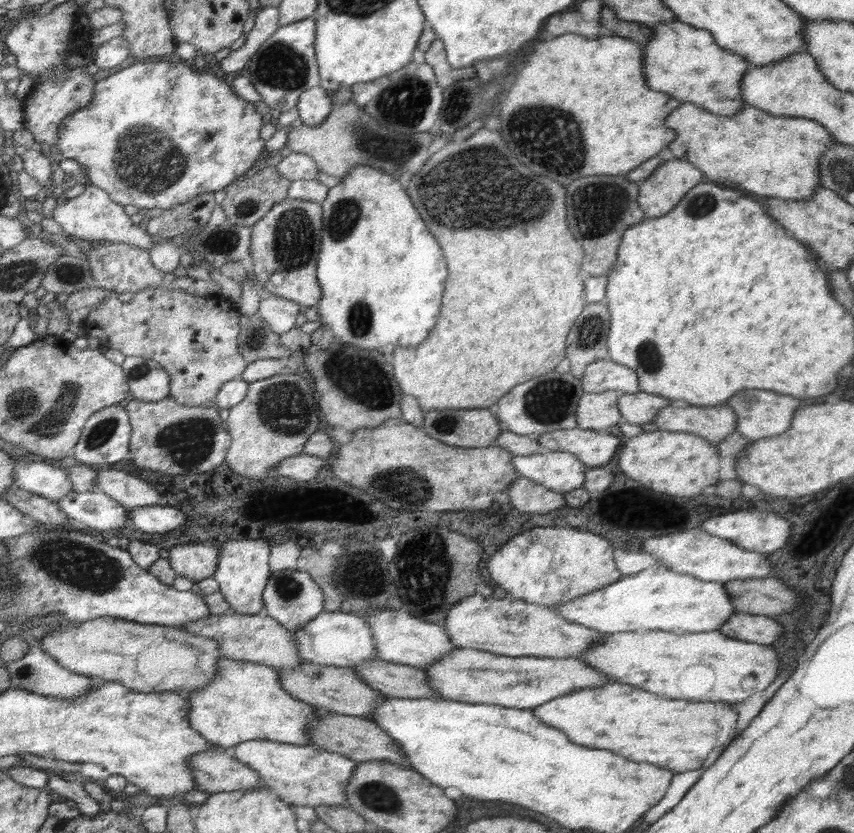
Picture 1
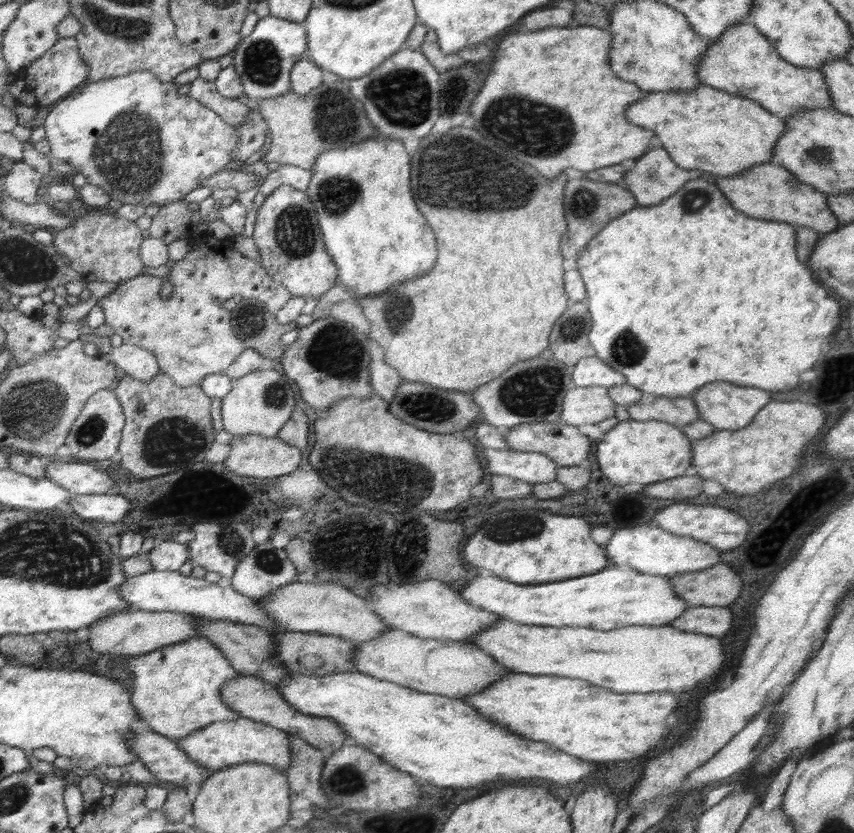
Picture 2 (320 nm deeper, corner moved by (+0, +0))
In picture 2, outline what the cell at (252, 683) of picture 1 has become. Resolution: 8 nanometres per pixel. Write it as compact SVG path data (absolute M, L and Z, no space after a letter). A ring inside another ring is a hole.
M190 637L151 653L129 655L120 664L122 670L132 674L132 703L139 718L155 733L173 740L181 739L216 721L240 718L238 711L222 701L223 686L228 681L234 681L240 672L231 665L223 651L207 638Z

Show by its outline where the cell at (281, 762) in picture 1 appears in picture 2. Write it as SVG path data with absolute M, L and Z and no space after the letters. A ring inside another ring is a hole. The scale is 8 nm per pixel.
M243 716L233 721L216 721L206 728L195 730L188 737L175 739L174 741L192 759L214 771L224 769L230 765L259 762L272 765L282 774L286 774L291 761L288 733Z

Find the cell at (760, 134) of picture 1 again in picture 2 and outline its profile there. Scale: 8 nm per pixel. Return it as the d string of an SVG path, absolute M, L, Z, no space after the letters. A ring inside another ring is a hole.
M700 85L689 91L650 91L644 102L628 110L636 126L656 130L671 158L686 170L708 170L712 174L735 177L754 164L766 164L773 156L776 141L786 131L785 121L768 112L754 99Z

